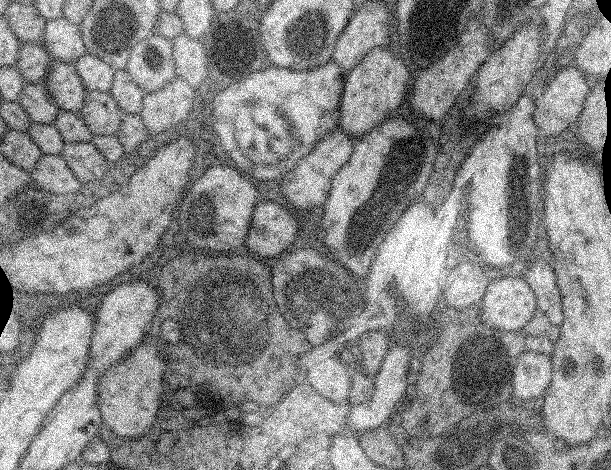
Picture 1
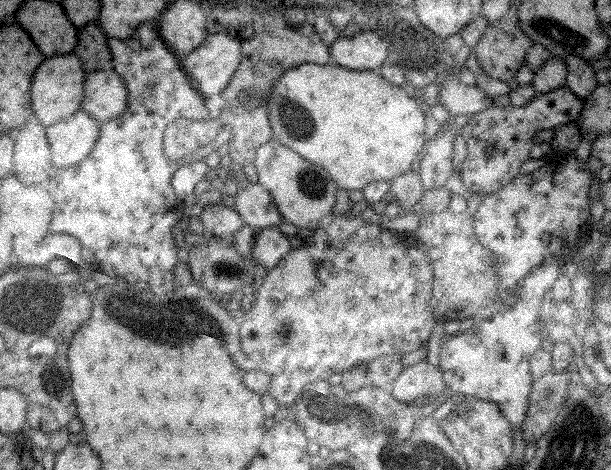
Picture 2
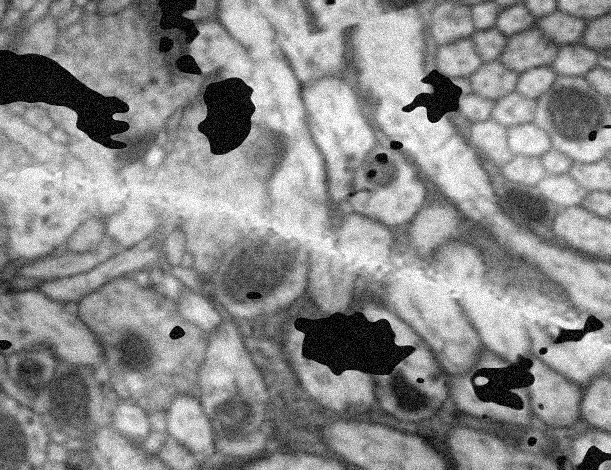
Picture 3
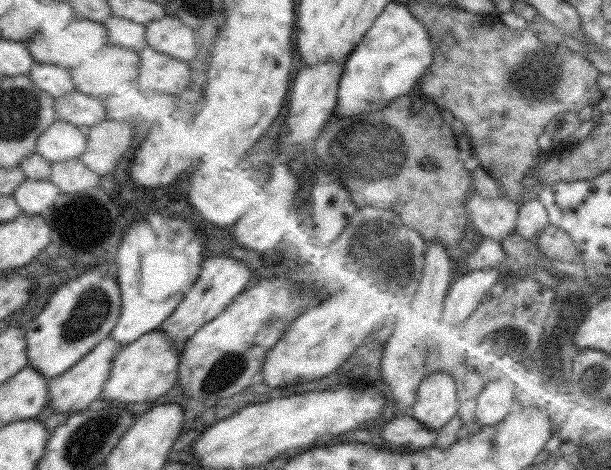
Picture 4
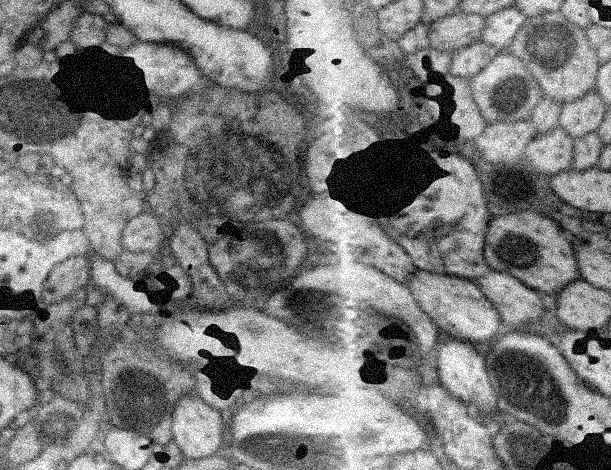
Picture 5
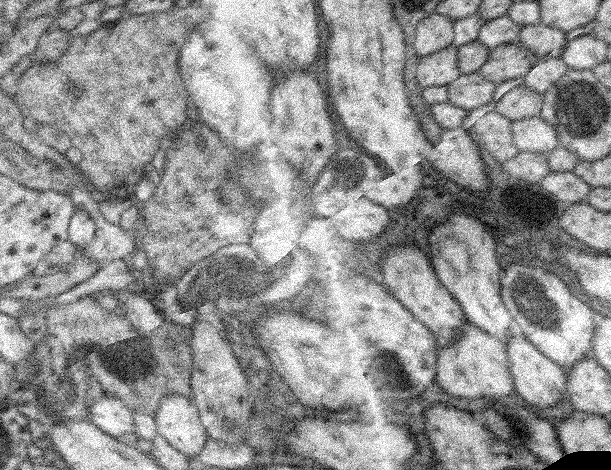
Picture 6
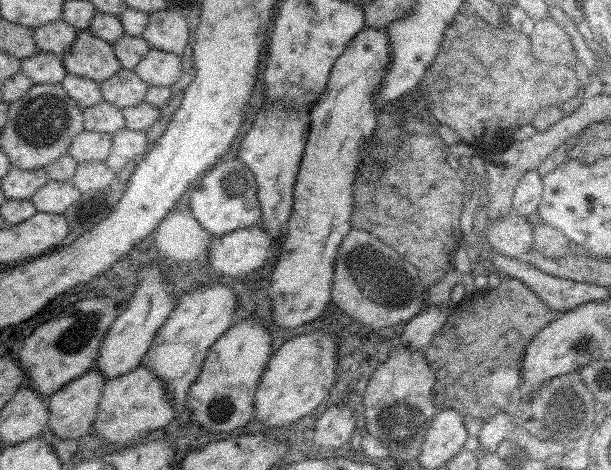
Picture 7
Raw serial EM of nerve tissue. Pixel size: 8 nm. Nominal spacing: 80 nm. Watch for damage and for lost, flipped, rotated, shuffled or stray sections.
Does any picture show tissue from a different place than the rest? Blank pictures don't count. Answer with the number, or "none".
2

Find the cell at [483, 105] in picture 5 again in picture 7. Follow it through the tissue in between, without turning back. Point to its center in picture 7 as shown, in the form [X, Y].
[86, 147]

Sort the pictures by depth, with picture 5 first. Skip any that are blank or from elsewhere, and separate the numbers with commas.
5, 1, 4, 6, 3, 7

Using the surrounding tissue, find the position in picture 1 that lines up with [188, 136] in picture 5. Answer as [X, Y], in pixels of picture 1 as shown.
[192, 370]

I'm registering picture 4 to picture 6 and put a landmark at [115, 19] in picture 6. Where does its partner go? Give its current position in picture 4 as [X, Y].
[487, 14]

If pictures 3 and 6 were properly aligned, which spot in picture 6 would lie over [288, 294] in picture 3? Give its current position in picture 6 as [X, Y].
[277, 297]

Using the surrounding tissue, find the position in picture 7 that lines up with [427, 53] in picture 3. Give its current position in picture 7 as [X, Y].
[189, 61]

